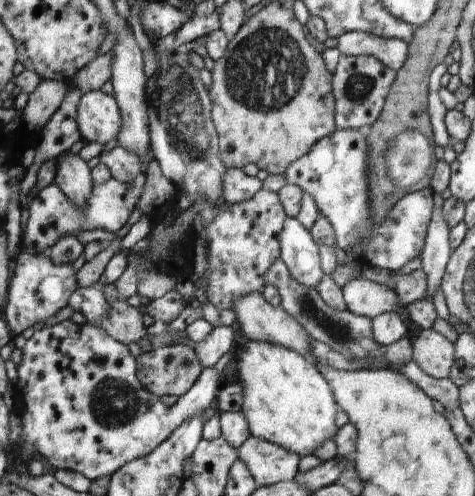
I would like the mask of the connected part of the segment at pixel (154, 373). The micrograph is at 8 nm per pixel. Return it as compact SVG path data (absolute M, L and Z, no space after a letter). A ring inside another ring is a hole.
M172 344L158 347L152 352L142 353L137 357L140 367L140 379L146 390L153 391L158 396L182 397L193 388L197 378L202 376L204 366L198 362L196 351L184 344Z

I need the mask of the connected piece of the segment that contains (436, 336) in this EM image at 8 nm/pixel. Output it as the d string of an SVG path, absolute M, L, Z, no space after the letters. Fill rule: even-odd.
M422 329L413 346L413 361L432 378L449 376L456 352L455 343L432 329Z

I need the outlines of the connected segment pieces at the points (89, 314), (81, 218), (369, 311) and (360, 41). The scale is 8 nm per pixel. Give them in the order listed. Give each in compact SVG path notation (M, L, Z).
M78 287L68 299L67 305L82 316L91 325L102 319L105 320L108 314L109 304L104 298L101 289L94 287Z
M138 173L130 182L122 182L110 177L102 184L92 186L92 195L86 205L78 207L55 182L45 186L26 206L29 212L28 222L21 234L21 250L36 255L48 252L60 238L66 234L76 236L81 230L108 230L118 232L128 222L132 210L136 208L138 196L145 185L145 173Z
M356 278L342 288L343 299L347 310L356 316L365 316L373 319L382 313L400 310L398 295L394 289L386 285L372 282L366 278Z
M350 31L337 40L336 48L341 55L373 56L395 71L399 71L408 60L409 45L402 39L380 38L366 31Z

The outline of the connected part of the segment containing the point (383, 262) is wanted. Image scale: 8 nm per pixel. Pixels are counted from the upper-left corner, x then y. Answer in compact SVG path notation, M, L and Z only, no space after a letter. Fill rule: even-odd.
M337 128L332 134L314 144L304 157L297 158L285 170L284 176L288 184L299 186L304 193L312 195L318 210L330 221L335 232L335 242L342 250L348 253L356 251L366 267L400 271L407 262L421 256L425 238L428 236L429 222L432 220L434 192L430 187L426 187L426 190L407 194L376 227L373 224L373 208L369 206L369 142L365 136L365 129Z

